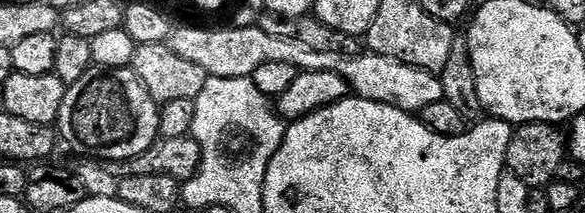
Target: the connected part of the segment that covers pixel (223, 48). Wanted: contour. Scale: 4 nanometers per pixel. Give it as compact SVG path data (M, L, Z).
M227 24L224 30L206 30L203 26L176 27L167 43L179 56L201 64L207 75L213 78L251 78L261 68L261 64L293 64L300 70L317 72L337 72L345 76L354 97L373 100L377 104L389 104L401 108L406 114L418 115L429 104L443 100L443 89L438 73L413 64L401 64L389 56L362 52L357 55L343 55L337 52L317 52L299 38L271 36L257 24L239 28Z

